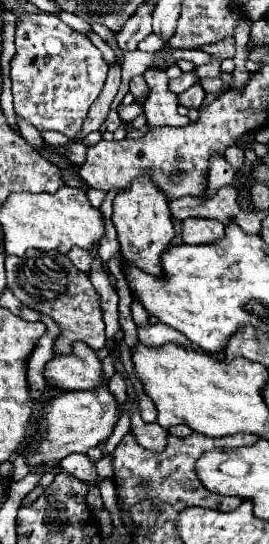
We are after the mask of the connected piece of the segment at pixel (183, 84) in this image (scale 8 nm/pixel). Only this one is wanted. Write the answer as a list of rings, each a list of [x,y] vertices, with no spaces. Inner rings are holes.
[[[192,70],[192,72],[184,72],[180,78],[176,78],[176,80],[170,80],[170,90],[174,90],[176,94],[180,94],[180,92],[184,92],[184,90],[188,90],[192,84],[196,84],[198,82],[198,78],[196,78],[196,70]]]

